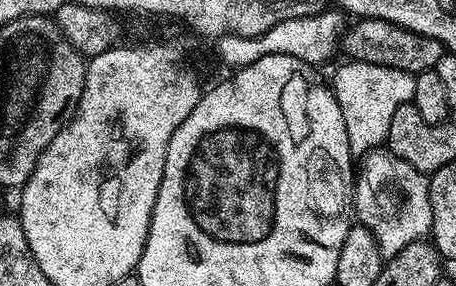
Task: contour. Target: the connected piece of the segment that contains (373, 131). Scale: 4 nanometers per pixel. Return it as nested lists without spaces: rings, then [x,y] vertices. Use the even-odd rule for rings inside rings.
[[[354,61],[344,64],[344,67],[335,71],[333,90],[337,105],[341,109],[341,117],[345,117],[345,133],[349,133],[351,154],[362,157],[386,144],[389,121],[393,121],[393,113],[397,113],[401,105],[410,103],[415,98],[415,76],[385,65]]]

